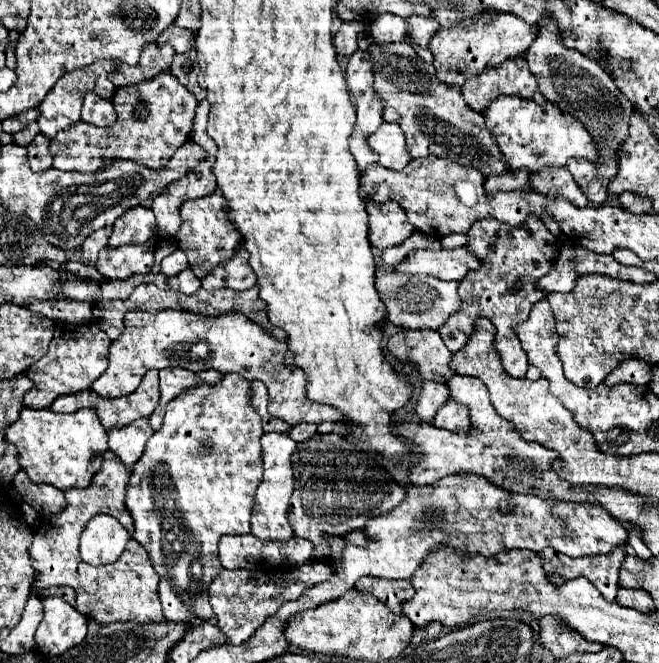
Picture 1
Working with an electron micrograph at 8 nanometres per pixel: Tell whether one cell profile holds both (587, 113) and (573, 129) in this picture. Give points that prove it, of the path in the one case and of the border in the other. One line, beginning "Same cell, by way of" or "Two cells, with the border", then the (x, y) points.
Two cells, with the border (546, 103), (557, 105), (566, 115), (575, 117), (579, 122), (583, 123), (584, 129), (591, 135), (598, 152), (598, 159), (596, 161), (580, 161)

